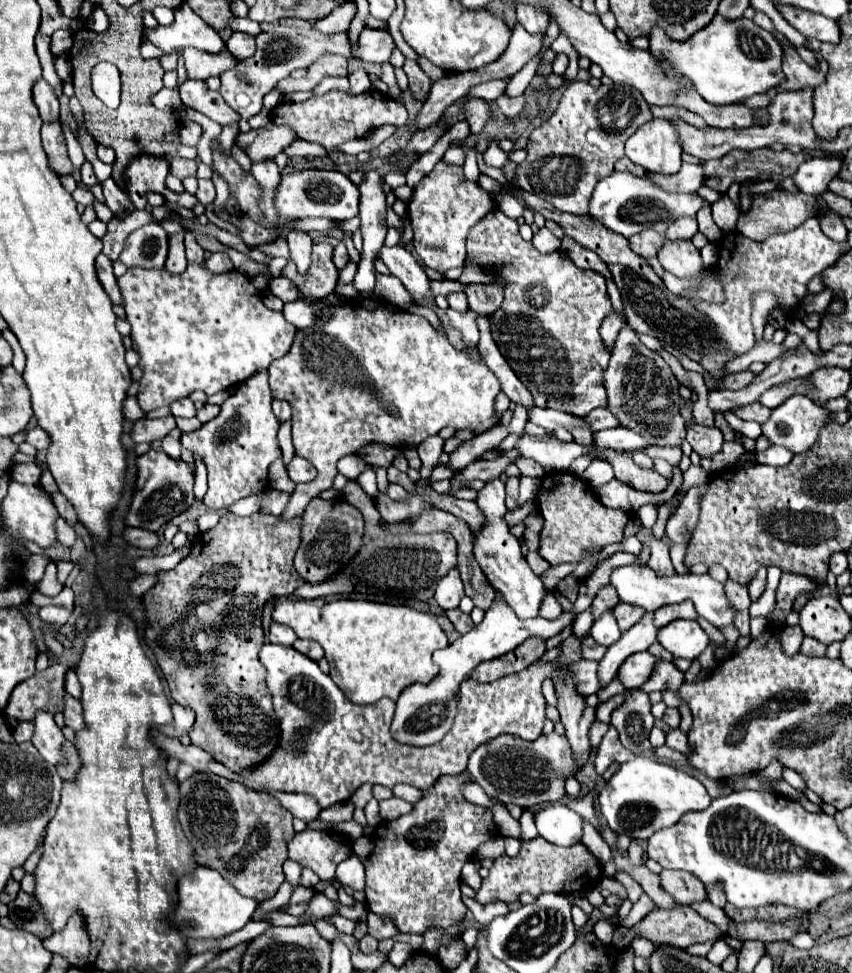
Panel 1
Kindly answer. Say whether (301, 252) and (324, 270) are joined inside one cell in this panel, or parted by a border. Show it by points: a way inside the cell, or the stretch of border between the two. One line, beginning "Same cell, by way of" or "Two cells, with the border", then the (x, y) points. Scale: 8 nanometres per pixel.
Two cells, with the border (290, 259), (297, 266), (299, 273), (306, 273), (307, 269), (311, 266), (311, 251), (315, 241)

